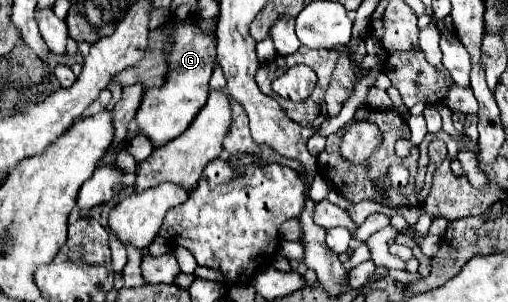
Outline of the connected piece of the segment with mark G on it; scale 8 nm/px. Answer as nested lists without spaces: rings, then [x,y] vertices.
[[[190,20],[174,24],[174,46],[168,48],[168,78],[162,88],[148,88],[144,92],[142,104],[136,112],[136,122],[140,126],[140,132],[152,140],[154,148],[164,146],[168,140],[178,138],[190,122],[196,118],[196,114],[202,110],[202,106],[208,100],[208,80],[212,76],[214,64],[216,64],[216,42],[210,34],[202,32],[196,24],[190,24]]]

